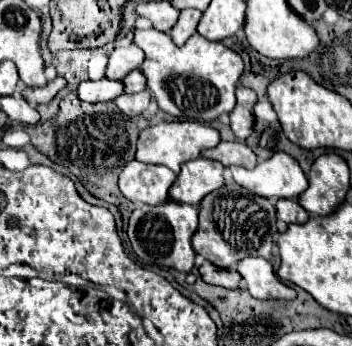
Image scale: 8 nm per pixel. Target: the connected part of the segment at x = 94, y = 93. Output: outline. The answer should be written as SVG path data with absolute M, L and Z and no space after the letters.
M102 78L102 80L96 80L96 82L86 80L86 82L80 82L80 86L76 88L76 96L82 102L90 102L90 104L114 100L122 92L124 92L122 82L108 80L108 78Z

